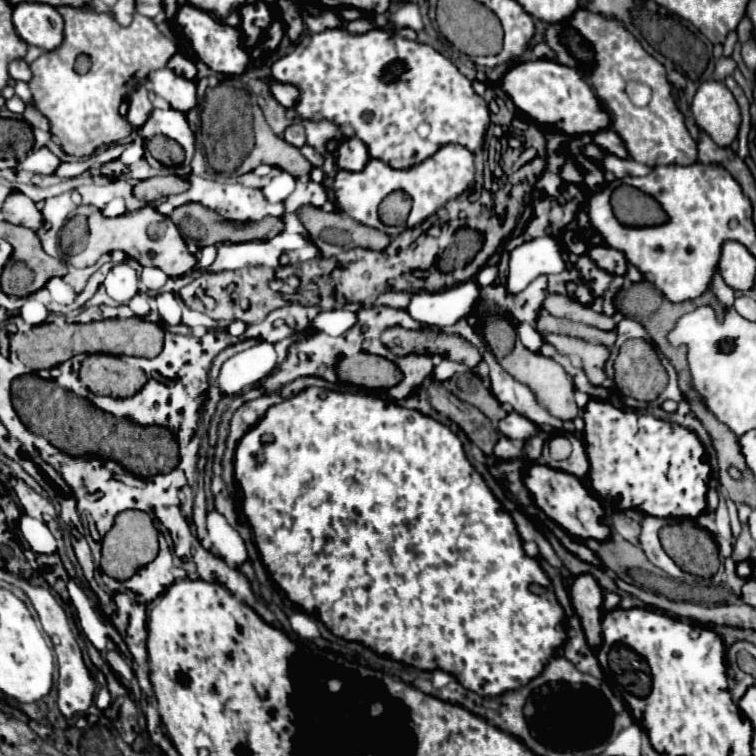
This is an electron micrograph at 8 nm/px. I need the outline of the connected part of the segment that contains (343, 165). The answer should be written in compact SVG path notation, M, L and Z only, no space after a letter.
M357 137L341 139L337 149L335 149L335 161L337 161L339 169L359 171L359 169L363 169L367 165L369 151L367 151L365 143L359 141Z

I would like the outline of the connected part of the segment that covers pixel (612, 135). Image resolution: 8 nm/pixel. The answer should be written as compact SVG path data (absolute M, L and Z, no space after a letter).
M603 129L599 133L593 133L593 143L597 147L601 147L605 153L611 153L611 155L617 155L621 159L627 157L627 149L623 145L623 141L619 139L619 135L613 131L613 129Z

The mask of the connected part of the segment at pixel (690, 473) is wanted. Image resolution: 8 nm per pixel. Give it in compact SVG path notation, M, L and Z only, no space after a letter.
M591 399L585 409L583 409L583 443L587 449L587 457L591 461L591 473L589 485L593 493L611 493L615 495L615 509L617 511L627 511L635 509L643 515L653 515L653 517L689 517L695 519L701 513L705 513L705 493L707 493L707 483L709 483L709 465L705 459L703 445L691 433L689 429L671 423L671 421L661 421L655 419L649 413L641 411L621 411L613 407L611 403L603 403L597 399Z

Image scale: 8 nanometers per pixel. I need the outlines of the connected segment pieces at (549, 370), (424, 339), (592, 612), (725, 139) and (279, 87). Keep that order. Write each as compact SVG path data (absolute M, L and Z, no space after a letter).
M517 341L515 349L507 357L503 357L499 361L499 365L507 373L511 373L511 377L515 377L519 383L527 385L535 393L535 399L539 401L539 405L543 405L553 417L563 419L563 421L571 421L575 415L579 415L579 409L575 405L575 399L573 399L573 381L563 371L563 367L557 365L553 359L543 357L539 353L531 353L523 347L521 341Z
M389 327L381 335L383 345L389 347L395 355L441 355L451 361L463 363L467 367L475 367L481 361L481 353L467 343L465 339L457 335L447 335L433 329L421 329L421 331L407 331L401 327Z
M579 575L571 587L571 601L581 619L587 643L601 645L601 619L603 619L603 591L591 575Z
M705 81L691 103L695 123L717 145L727 147L737 137L741 113L735 97L721 81Z
M273 81L271 83L271 91L275 95L275 99L283 105L283 107L295 107L297 99L299 99L299 89L295 89L293 85L283 85L283 83L277 83Z

